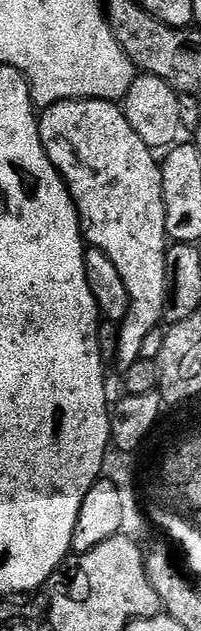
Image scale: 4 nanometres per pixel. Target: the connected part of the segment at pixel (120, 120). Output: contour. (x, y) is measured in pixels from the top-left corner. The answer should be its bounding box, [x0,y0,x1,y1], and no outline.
[38,100,170,368]

